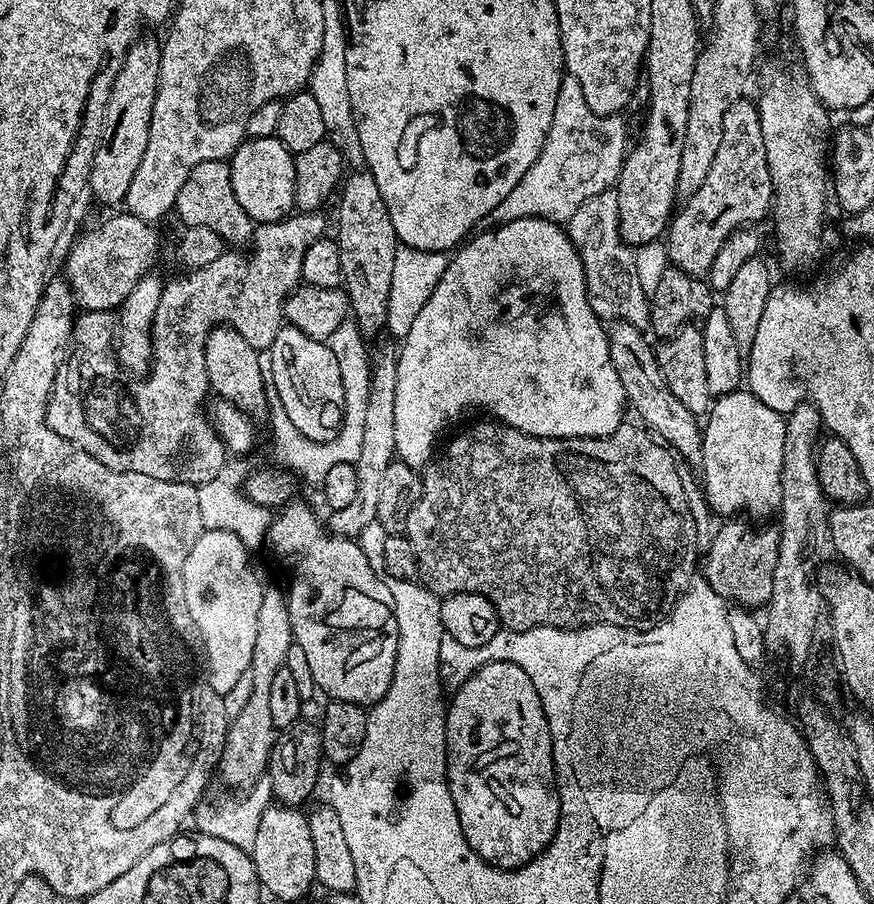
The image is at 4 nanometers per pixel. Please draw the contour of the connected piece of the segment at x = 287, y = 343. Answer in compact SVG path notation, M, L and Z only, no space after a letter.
M291 326L278 330L270 355L270 384L286 418L290 418L301 437L305 436L305 441L328 443L340 433L340 423L344 421L344 379L342 370L338 370L338 358L334 358L325 341L310 338Z

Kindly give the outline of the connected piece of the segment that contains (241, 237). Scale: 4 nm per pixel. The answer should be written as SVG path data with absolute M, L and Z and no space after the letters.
M228 160L198 162L198 166L190 170L186 182L182 182L182 190L178 190L174 212L175 215L180 215L181 225L206 226L209 230L214 230L214 234L221 236L225 245L247 245L252 238L254 222L234 198L234 186L230 178L231 169L231 163Z

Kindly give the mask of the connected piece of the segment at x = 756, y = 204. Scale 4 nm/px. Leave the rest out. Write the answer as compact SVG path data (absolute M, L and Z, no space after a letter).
M742 98L726 110L722 121L722 143L718 146L718 154L714 154L714 163L706 173L702 186L694 194L679 205L673 215L666 233L668 259L671 267L680 268L686 274L697 278L703 277L714 266L714 257L722 242L730 238L740 228L755 225L755 220L769 215L772 207L772 179L766 162L766 146L762 146L762 126L760 115L755 103L748 98Z

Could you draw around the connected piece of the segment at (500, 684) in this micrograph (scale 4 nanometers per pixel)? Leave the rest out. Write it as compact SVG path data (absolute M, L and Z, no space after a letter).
M514 662L483 664L462 687L451 693L444 718L448 747L448 789L469 846L496 868L518 868L539 855L555 837L559 794L552 739L538 690Z

